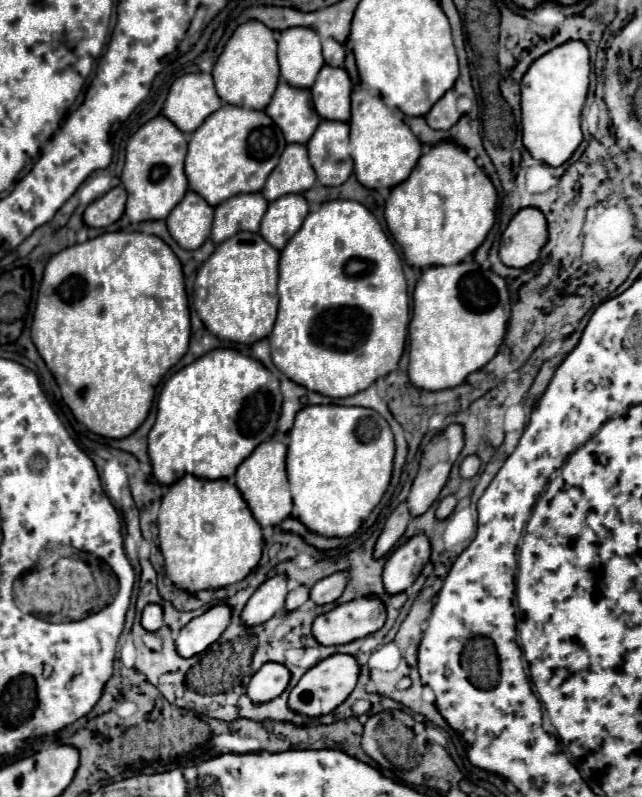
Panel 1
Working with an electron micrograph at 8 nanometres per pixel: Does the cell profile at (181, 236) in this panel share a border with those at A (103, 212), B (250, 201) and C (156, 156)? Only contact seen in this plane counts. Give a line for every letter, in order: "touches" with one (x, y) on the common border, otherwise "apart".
A: apart
B: touches (211, 223)
C: touches (176, 204)

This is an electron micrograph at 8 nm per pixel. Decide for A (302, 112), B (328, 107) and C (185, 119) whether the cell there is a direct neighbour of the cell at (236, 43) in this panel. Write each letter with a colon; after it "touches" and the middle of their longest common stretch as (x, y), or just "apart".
A: touches (271, 94)
B: apart
C: touches (215, 89)

